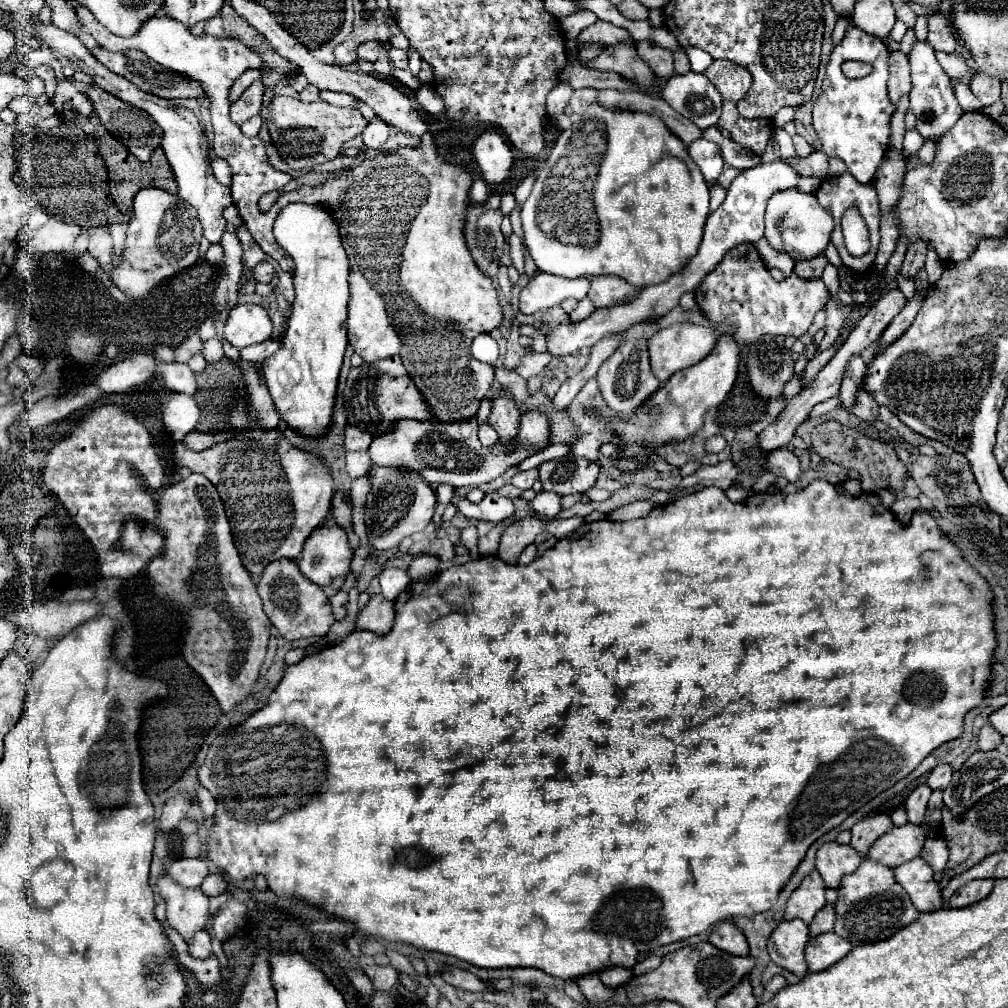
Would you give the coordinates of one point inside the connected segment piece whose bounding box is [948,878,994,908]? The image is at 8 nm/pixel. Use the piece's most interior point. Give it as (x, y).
(977, 889)

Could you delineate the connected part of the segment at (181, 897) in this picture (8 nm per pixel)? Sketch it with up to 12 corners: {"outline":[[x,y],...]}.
{"outline":[[160,876],[166,924],[186,944],[208,928],[210,902],[200,888]]}

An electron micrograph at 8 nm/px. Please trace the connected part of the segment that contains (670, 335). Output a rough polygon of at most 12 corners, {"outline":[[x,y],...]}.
{"outline":[[674,324],[648,340],[654,376],[664,382],[708,356],[712,326]]}

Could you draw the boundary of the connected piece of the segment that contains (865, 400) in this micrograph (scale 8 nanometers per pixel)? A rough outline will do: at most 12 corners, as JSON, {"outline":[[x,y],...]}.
{"outline":[[862,390],[854,408],[860,420],[878,420],[878,402],[874,394]]}

